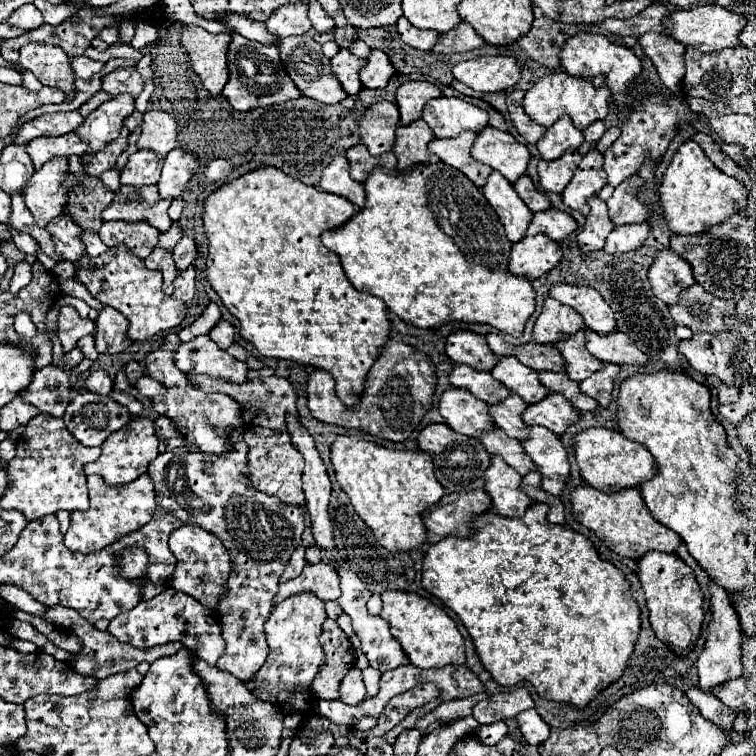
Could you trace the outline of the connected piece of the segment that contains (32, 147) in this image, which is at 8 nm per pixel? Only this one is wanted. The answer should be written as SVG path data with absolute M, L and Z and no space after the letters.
M66 133L60 137L38 137L28 143L26 147L34 169L40 169L50 157L70 157L82 155L88 151L88 143L82 141L76 133Z

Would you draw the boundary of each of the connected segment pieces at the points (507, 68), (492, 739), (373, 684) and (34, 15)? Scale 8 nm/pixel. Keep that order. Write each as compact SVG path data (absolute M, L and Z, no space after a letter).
M484 55L458 63L454 67L454 77L476 91L498 93L512 89L520 81L522 67L516 57Z
M498 721L494 725L480 725L470 735L480 739L484 745L496 745L500 739L504 739L508 735L508 727L506 727L506 723Z
M366 667L362 671L362 677L364 677L364 685L366 685L366 691L368 691L368 697L374 697L378 693L378 683L380 683L380 671L372 669L372 667Z
M22 5L10 15L8 23L16 27L24 27L24 29L36 29L38 25L44 25L44 17L34 5Z

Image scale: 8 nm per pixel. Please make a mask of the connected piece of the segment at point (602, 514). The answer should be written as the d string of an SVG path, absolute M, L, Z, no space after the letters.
M580 485L570 493L574 517L578 523L588 527L610 551L628 557L628 559L642 559L648 551L662 551L662 553L676 553L682 539L670 531L668 527L662 527L648 511L642 495L638 489L624 489L614 495L606 495L598 489L592 489L590 485Z

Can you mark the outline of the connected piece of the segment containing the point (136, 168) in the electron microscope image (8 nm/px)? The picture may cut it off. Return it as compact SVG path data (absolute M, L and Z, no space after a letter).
M138 149L130 155L126 167L122 169L120 183L122 185L154 185L160 179L164 159L160 159L150 149Z

